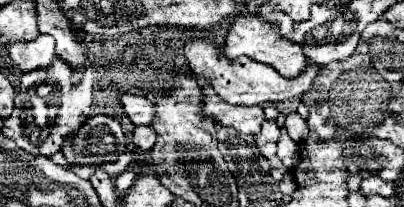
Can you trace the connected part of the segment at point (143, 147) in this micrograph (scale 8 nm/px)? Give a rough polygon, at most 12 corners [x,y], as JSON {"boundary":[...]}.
{"boundary":[[150,125],[134,129],[132,141],[140,151],[150,151],[156,135]]}

